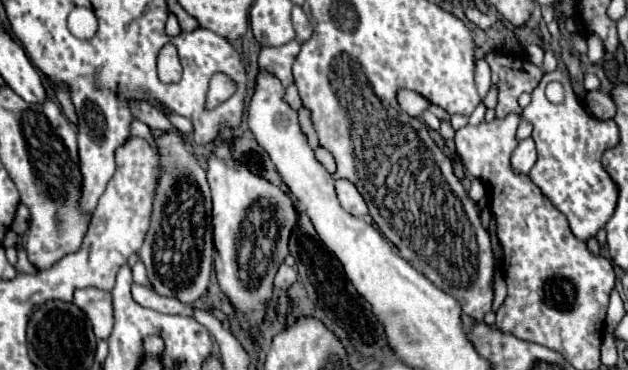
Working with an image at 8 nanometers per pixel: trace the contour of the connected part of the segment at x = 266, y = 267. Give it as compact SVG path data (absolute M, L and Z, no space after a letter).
M224 139L210 153L208 183L214 203L214 269L218 283L238 313L244 315L244 327L250 327L264 317L264 307L272 297L274 275L290 253L290 233L300 219L296 199L262 175L252 173L244 163L234 161L232 139Z

